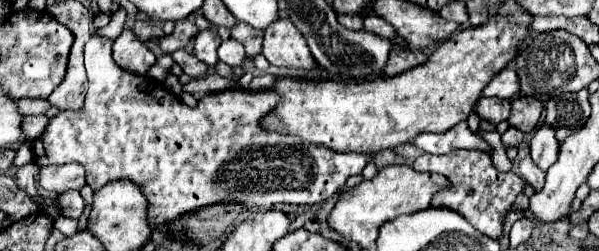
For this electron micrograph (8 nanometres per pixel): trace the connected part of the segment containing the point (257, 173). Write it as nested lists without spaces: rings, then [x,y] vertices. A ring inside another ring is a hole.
[[[93,35],[85,43],[85,69],[89,77],[89,89],[83,109],[61,111],[59,115],[55,115],[43,135],[33,143],[33,157],[41,167],[63,165],[71,161],[81,163],[87,171],[87,183],[95,191],[115,179],[133,179],[149,199],[151,227],[165,229],[169,221],[179,219],[187,211],[195,211],[199,207],[229,199],[247,203],[247,207],[265,209],[277,203],[321,203],[333,197],[351,175],[359,175],[371,159],[369,155],[335,153],[327,147],[319,147],[303,139],[263,131],[259,127],[259,121],[277,105],[279,97],[275,93],[227,89],[221,93],[203,95],[199,97],[197,107],[187,107],[163,83],[121,69],[113,61],[111,39],[99,35]]]

